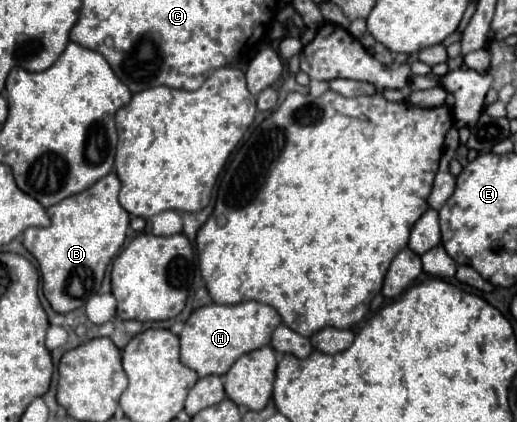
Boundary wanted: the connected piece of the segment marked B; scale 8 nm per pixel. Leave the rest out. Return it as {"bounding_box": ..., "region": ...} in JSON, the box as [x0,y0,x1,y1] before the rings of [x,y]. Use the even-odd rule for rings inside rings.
{"bounding_box":[23,173,129,313],"region":[[[109,173],[91,189],[49,207],[49,227],[29,227],[23,233],[25,249],[39,261],[43,295],[57,313],[69,313],[83,307],[87,297],[93,297],[101,289],[109,261],[125,243],[129,213],[117,201],[119,189],[121,181],[117,173]]]}

